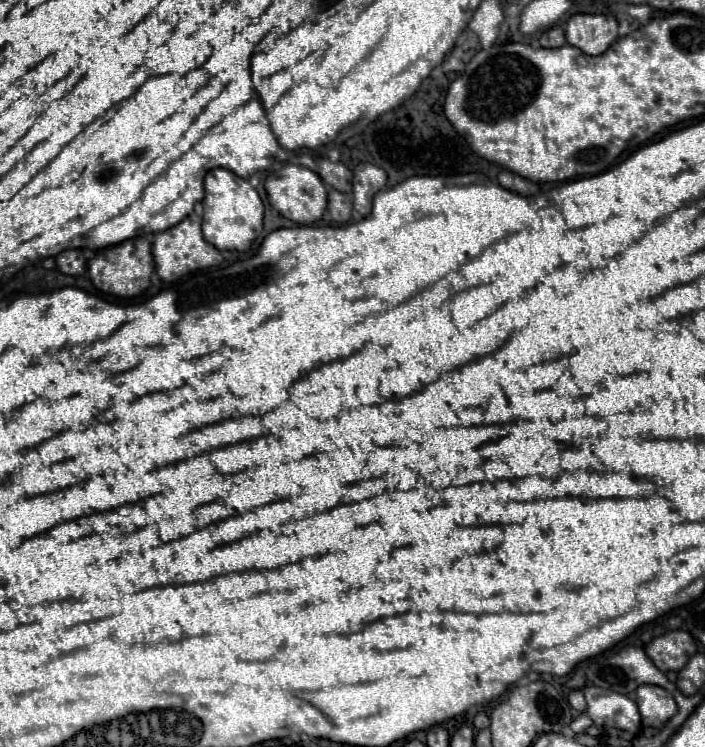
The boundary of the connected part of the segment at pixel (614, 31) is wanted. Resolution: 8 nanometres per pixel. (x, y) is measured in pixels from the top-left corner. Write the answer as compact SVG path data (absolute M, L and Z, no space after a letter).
M576 14L566 24L566 42L584 54L598 56L618 38L618 22L612 16Z

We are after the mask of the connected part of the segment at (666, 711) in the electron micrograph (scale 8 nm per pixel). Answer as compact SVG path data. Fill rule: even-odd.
M644 684L636 690L636 704L642 716L642 726L646 728L662 728L678 712L672 694L660 686L650 684Z

